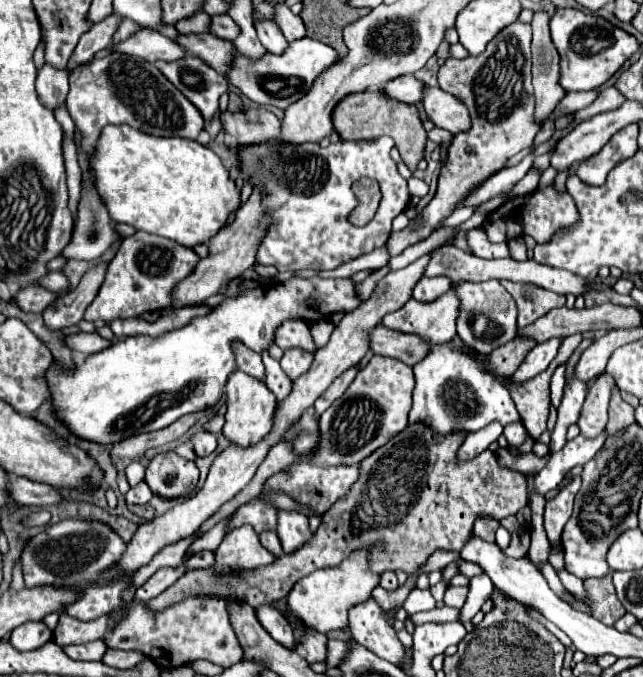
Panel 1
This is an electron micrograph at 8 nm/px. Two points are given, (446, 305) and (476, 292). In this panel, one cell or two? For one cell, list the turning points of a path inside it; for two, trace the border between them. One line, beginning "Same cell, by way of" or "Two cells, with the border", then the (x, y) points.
Two cells, with the border (453, 288), (454, 291), (457, 293), (460, 302), (459, 313), (457, 318), (457, 334)

